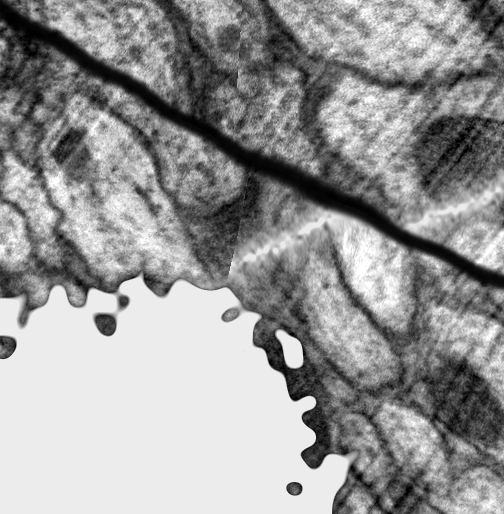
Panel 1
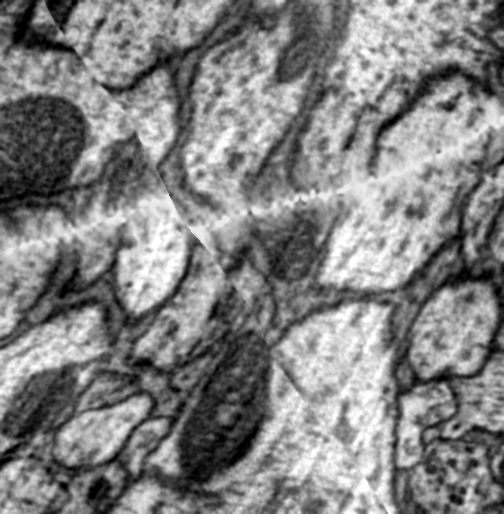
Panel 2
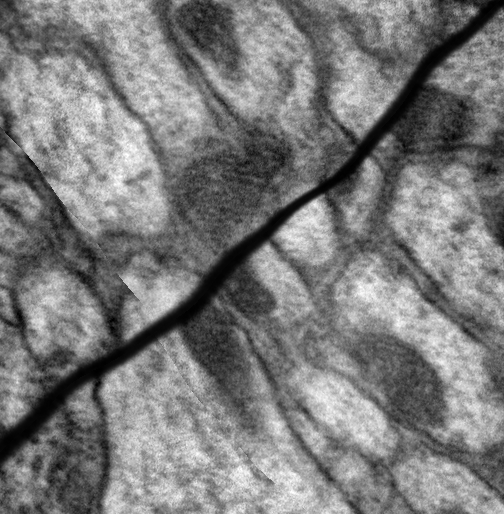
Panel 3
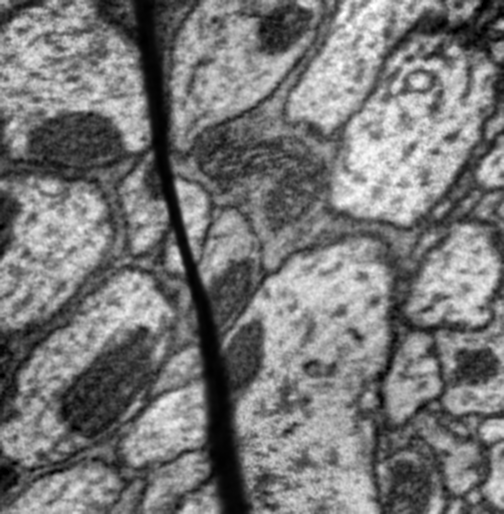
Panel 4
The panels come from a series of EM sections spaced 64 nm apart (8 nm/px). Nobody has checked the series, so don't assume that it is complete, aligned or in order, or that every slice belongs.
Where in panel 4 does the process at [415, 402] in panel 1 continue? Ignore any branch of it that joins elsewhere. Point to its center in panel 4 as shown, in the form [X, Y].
[192, 362]

